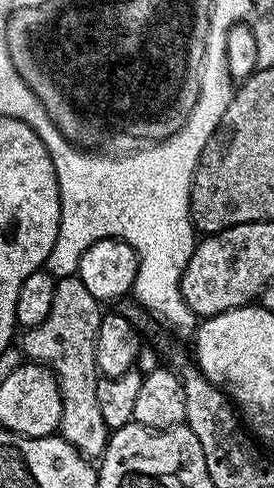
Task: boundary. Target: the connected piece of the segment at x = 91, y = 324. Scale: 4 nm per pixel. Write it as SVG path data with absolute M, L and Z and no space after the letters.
M77 275L60 278L57 279L48 317L35 329L27 329L21 334L20 352L23 358L49 368L58 382L63 403L60 436L87 459L101 458L111 435L100 412L100 403L96 400L96 387L100 380L96 339L103 314L103 306Z

